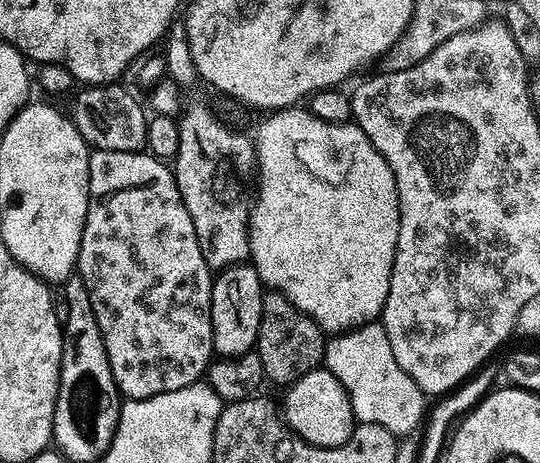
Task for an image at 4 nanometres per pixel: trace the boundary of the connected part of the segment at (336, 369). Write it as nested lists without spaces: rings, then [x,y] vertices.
[[[382,322],[367,323],[353,331],[344,331],[328,338],[325,343],[325,367],[339,380],[348,393],[352,413],[359,423],[376,423],[396,437],[407,437],[412,434],[415,426],[422,424],[425,419],[423,411],[424,400],[421,398],[419,386],[397,365],[397,357],[393,357],[393,345],[389,345],[389,337],[385,333]]]

